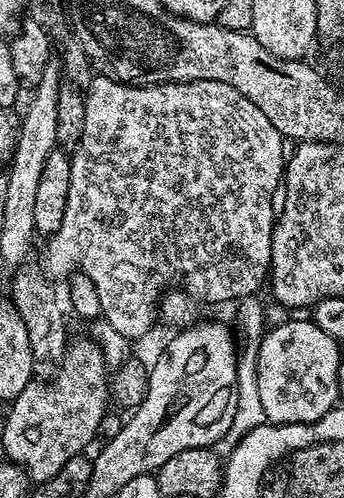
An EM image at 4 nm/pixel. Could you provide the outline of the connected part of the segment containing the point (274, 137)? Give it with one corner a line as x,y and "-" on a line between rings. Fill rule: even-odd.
96,74
93,75
90,86
83,93
86,112
86,126
83,127
82,138
78,142
76,148
70,152
70,159
72,165
70,166
70,194
66,198
66,212
62,214
62,226
58,226
55,234
47,237
44,248
44,265
43,271
49,277
57,278
56,276
64,276
68,278
77,270
79,275
90,278
94,282
94,286
98,290
98,298
100,299
100,310
103,319
108,319
107,327
113,332
122,334
125,338
133,338
132,336
144,336
152,328
152,323
158,320
158,305
161,303
160,291
163,288
168,288
171,284
177,284
176,288
188,293
189,296
195,298
197,301
210,300
214,304
220,304
223,300
233,300
239,302
246,296
257,295
261,290
260,287
265,287
266,281
270,276
270,269
272,267
272,227
276,224
276,217
278,215
277,200
278,193
282,188
282,181
284,179
284,169
286,167
286,148
284,152
284,145
286,140
280,136
278,130
270,124
268,118
262,111
250,102
249,98
243,97
238,90
233,86
228,86
225,82
218,81
186,81
184,83
162,83
162,84
120,84
116,80
111,80
105,76

